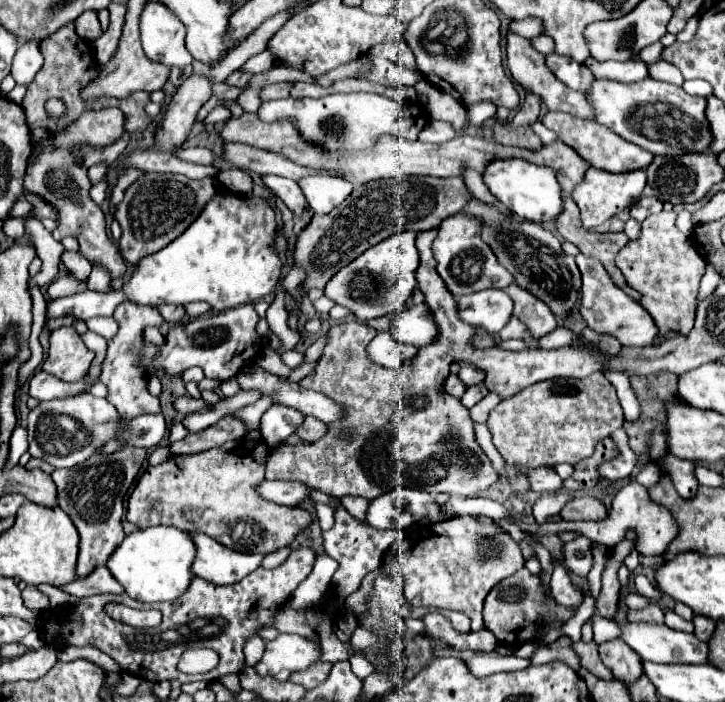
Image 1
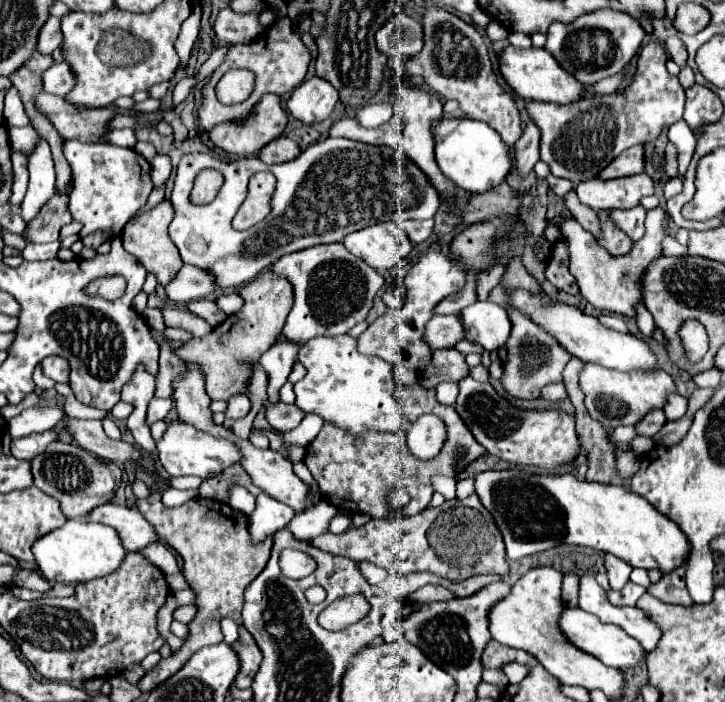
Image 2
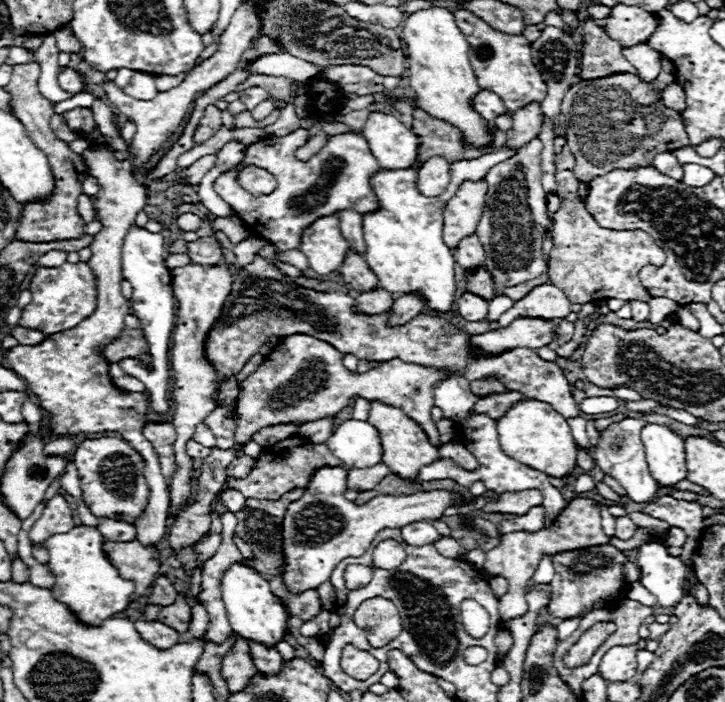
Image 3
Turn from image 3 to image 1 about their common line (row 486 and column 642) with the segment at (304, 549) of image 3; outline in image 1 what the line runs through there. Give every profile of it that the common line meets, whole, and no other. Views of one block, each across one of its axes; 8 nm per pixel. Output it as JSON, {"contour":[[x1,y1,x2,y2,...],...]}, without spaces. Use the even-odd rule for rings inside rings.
{"contour":[[578,254,576,264,582,272,582,288,580,288,582,298,580,298,578,312,582,314,586,324,598,334,614,336,622,346,636,348,636,346,652,344,652,340,658,336,658,326,654,324,652,316,612,282,612,278,608,276,608,272,598,260]]}

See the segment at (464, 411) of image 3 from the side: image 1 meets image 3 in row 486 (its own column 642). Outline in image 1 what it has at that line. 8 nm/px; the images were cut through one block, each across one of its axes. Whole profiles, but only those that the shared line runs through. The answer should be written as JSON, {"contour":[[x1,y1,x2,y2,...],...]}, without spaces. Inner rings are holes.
{"contour":[[636,464,636,470,632,472,630,482,614,494,610,518,606,518,604,522,580,521,574,524,574,522,564,522,562,520,560,524,548,524,548,530,550,532,558,532,558,530,578,530,584,536,588,536,592,542,612,548,620,540,624,540,624,532,628,528,634,528,636,530,636,550,642,556,660,556,666,550,666,546,672,542,672,538,678,534,678,522,670,516,670,512,664,506,652,502,650,496,648,496,648,490,634,480,634,476,640,470,642,470,642,466]]}

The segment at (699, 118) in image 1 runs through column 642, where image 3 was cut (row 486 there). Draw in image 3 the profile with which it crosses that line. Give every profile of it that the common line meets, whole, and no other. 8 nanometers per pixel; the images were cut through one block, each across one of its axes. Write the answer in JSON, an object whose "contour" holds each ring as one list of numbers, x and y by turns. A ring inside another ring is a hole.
{"contour":[[96,438,82,442,74,452,74,464,78,468,82,500,96,518,114,518,134,524,144,512,150,496,150,488,144,476,142,456,126,442,118,438]]}

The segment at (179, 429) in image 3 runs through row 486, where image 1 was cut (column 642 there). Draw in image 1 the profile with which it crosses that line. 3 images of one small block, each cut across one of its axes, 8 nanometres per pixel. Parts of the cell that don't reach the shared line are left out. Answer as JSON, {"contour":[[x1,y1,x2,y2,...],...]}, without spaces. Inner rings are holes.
{"contour":[[588,168,582,182,574,188,572,198,580,208,581,221,586,228,596,228,608,218,616,216,618,212,630,208,634,200,642,196,642,190,646,186,646,172,644,170,634,170,634,172,624,172,624,174,612,174,606,170,598,168]]}

